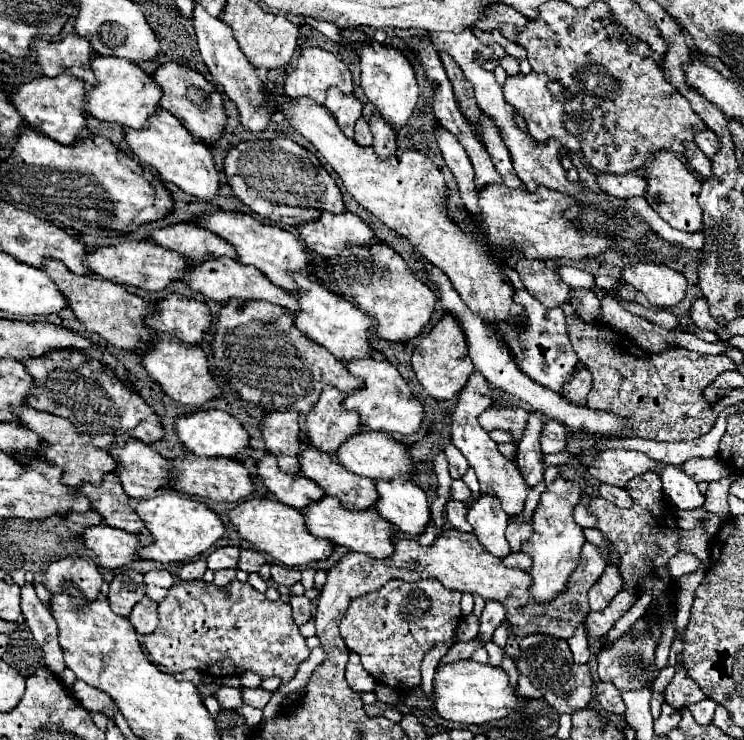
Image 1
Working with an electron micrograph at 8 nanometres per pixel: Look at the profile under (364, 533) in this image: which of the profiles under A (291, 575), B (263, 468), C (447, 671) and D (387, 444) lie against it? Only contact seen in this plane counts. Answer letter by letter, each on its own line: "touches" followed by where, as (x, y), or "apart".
A: apart
B: touches (312, 502)
C: apart
D: apart

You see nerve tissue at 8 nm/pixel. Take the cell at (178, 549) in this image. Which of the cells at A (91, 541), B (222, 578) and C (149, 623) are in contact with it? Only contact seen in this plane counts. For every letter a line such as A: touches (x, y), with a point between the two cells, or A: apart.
A: touches (147, 545)
B: apart
C: apart

